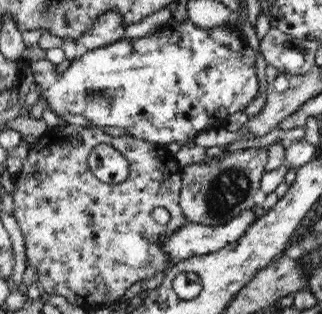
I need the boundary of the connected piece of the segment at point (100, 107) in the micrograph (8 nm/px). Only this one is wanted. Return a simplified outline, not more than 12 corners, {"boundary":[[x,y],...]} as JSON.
{"boundary":[[187,20],[31,64],[59,117],[156,145],[258,93],[239,29]]}

